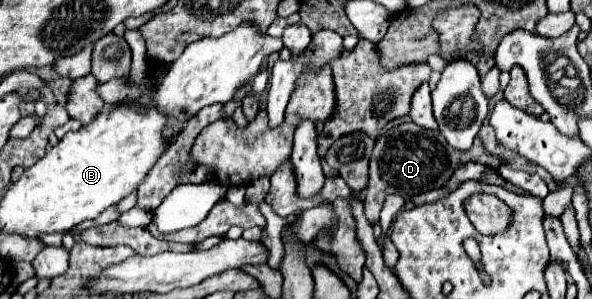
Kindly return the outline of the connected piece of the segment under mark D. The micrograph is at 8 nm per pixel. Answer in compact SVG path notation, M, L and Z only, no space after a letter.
M401 123L399 127L389 129L385 135L381 135L377 139L377 145L373 149L373 155L371 155L369 187L365 189L365 201L363 201L365 217L369 219L371 225L377 225L379 223L379 211L381 211L387 195L391 195L391 193L417 195L423 191L439 189L449 181L453 171L467 161L483 163L483 165L493 167L493 169L497 169L501 163L491 153L487 153L487 157L485 157L485 147L483 147L479 137L475 139L475 143L469 151L459 151L459 149L453 149L445 141L445 137L441 137L439 131L431 131L431 129L419 127L415 123Z

